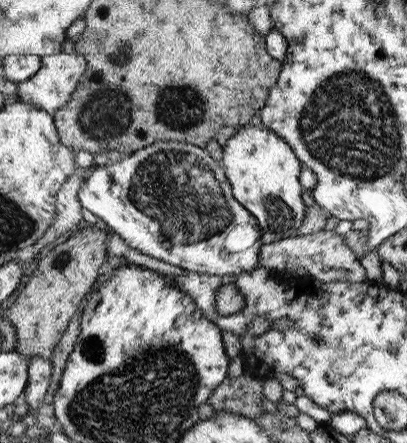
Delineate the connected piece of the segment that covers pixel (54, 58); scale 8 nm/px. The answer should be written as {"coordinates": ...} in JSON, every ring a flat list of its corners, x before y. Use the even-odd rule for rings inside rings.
{"coordinates":[[75,52,48,55,43,61,42,70,33,79,18,85,19,98,26,103,34,103,52,114,61,113,72,101,78,87,81,86,82,79,89,71,89,60,84,55]]}

